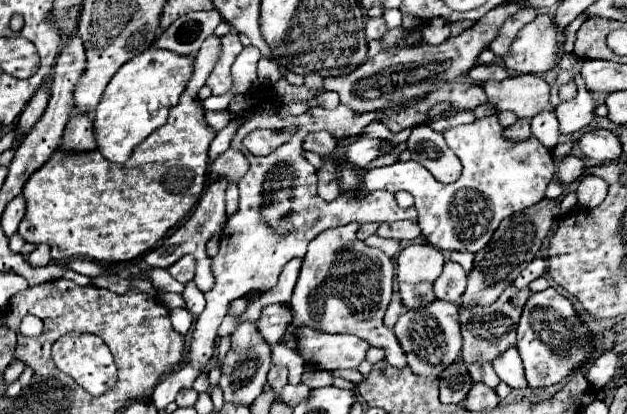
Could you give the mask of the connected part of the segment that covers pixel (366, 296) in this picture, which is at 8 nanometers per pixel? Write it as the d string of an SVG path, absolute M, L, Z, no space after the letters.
M357 223L339 226L311 240L291 298L293 326L307 324L325 332L357 334L371 346L387 350L387 362L391 366L403 368L407 366L407 356L403 356L393 330L383 324L383 314L393 292L393 260L381 250L373 250L357 240L359 228Z

